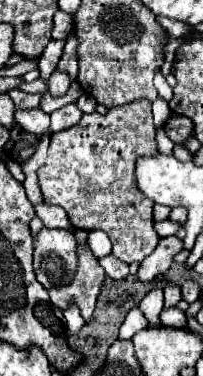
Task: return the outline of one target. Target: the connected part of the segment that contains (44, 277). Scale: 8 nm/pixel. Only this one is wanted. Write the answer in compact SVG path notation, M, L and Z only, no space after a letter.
M42 229L34 239L34 273L46 287L70 285L78 269L76 239L68 229Z

